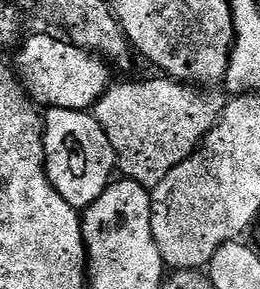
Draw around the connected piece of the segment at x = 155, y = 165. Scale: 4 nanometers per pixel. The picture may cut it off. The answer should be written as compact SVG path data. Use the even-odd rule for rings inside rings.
M166 76L155 77L159 78L148 82L116 81L93 107L95 118L115 150L118 173L148 188L159 186L177 164L199 148L221 113L214 100L202 94L207 93L202 89Z

